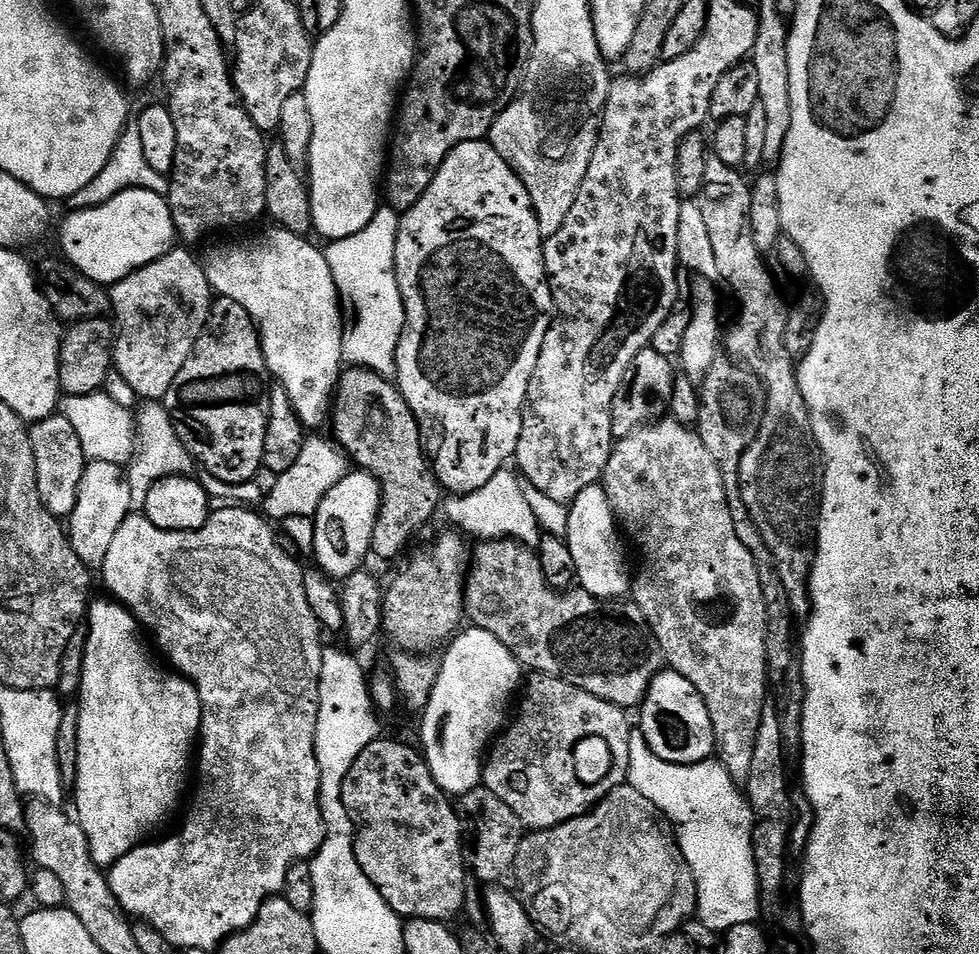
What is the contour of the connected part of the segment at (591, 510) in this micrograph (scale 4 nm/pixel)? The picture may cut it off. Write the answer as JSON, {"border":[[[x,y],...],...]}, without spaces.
{"border":[[[599,483],[591,484],[571,501],[568,512],[569,530],[566,539],[570,554],[574,554],[579,587],[600,600],[627,597],[630,592],[630,568],[628,572],[628,560],[624,557],[625,541],[606,490]]]}

